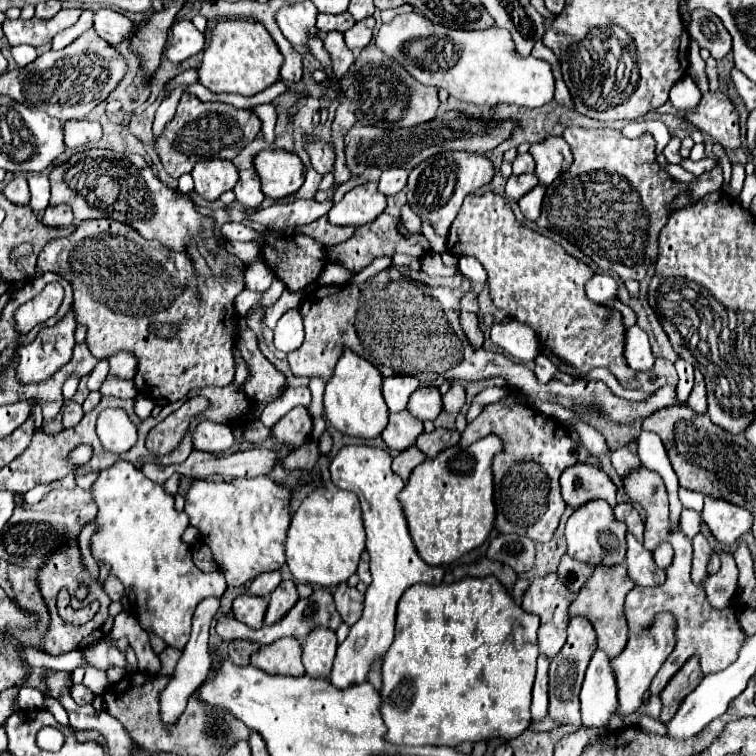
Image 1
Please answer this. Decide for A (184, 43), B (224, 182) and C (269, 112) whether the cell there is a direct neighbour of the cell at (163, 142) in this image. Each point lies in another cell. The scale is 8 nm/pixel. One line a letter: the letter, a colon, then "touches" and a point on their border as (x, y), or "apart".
A: apart
B: touches (209, 159)
C: touches (257, 117)

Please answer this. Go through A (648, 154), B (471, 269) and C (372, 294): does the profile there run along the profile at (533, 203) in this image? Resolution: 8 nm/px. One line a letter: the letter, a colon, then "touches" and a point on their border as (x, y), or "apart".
A: touches (541, 206)
B: apart
C: apart

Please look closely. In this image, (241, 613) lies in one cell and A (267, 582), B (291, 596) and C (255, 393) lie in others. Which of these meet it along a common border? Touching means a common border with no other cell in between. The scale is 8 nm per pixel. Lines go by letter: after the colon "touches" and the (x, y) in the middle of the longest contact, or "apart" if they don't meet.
A: touches (257, 595)
B: touches (266, 610)
C: apart

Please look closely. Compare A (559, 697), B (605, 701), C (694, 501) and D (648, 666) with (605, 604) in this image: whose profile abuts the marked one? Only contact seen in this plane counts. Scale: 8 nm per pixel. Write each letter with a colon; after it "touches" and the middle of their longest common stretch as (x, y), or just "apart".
A: touches (592, 627)
B: touches (604, 653)
C: apart
D: touches (624, 646)

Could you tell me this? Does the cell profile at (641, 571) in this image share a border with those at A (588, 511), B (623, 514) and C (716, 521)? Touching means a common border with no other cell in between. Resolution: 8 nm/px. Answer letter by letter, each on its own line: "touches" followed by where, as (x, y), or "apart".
A: touches (625, 547)
B: touches (635, 537)
C: apart

